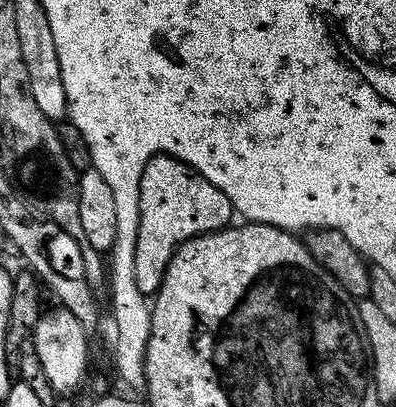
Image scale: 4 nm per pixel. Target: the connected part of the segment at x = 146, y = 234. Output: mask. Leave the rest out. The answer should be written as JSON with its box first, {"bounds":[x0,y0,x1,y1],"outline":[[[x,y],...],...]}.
{"bounds":[133,155,233,295],"outline":[[[166,155],[151,157],[145,163],[139,184],[139,206],[141,219],[137,227],[137,251],[133,254],[133,276],[137,279],[137,291],[145,295],[159,292],[169,259],[182,241],[222,229],[233,217],[229,199],[225,199],[220,189],[190,165]]]}

